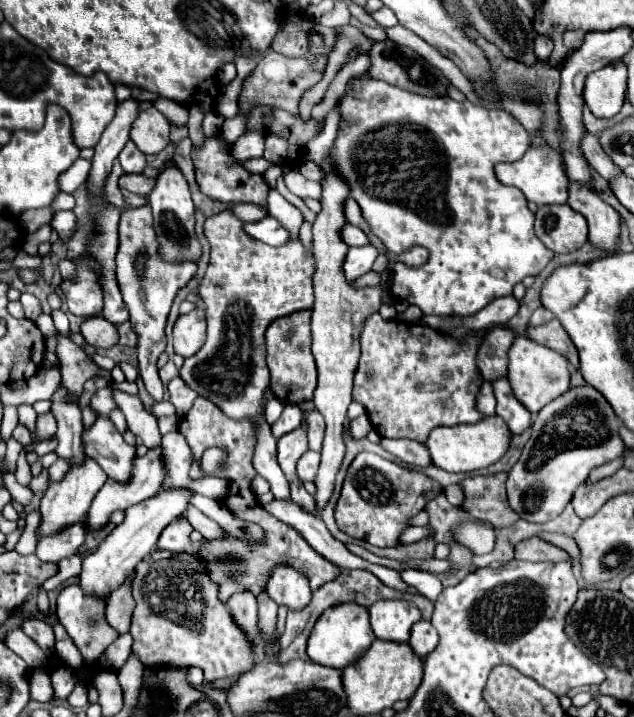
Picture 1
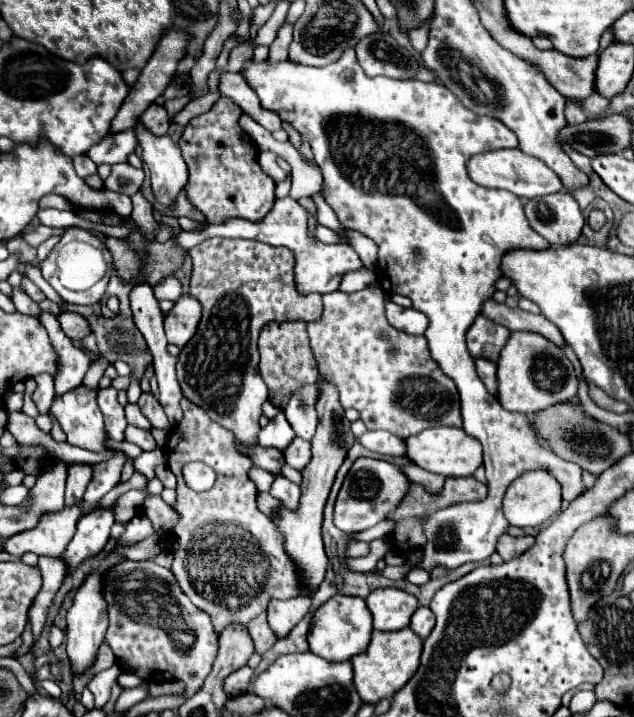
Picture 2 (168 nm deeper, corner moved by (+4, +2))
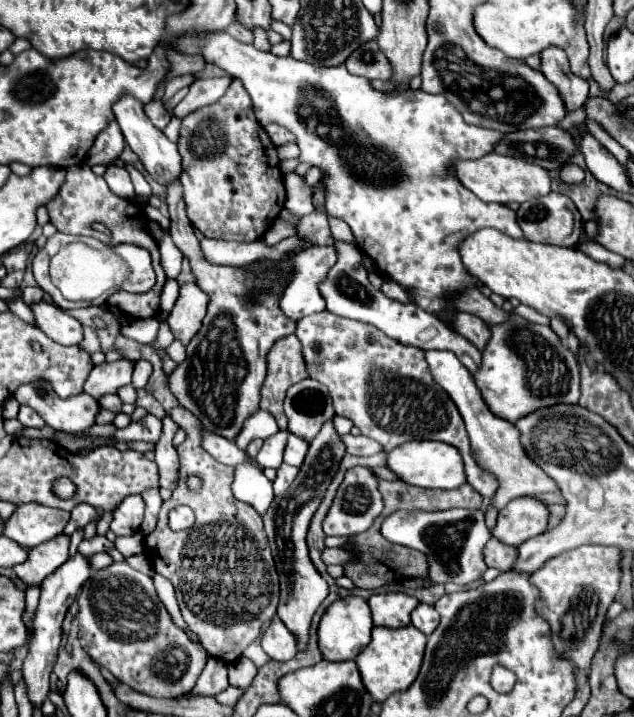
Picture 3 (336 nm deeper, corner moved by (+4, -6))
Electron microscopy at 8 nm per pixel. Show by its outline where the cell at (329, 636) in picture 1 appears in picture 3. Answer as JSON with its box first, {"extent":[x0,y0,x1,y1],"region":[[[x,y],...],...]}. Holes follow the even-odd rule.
{"extent":[318,595,372,661],"region":[[[348,595],[348,597],[342,597],[340,601],[334,601],[326,609],[326,613],[318,625],[318,645],[320,645],[324,659],[348,661],[348,659],[356,659],[356,655],[368,647],[368,643],[372,639],[370,633],[372,633],[372,617],[370,617],[366,599]]]}

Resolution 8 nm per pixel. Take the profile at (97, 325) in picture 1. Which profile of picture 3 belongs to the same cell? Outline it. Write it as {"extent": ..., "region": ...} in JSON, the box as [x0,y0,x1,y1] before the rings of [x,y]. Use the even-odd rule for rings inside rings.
{"extent":[32,303,82,345],"region":[[[32,303],[36,327],[42,329],[50,339],[58,341],[60,345],[78,345],[82,341],[82,325],[78,319],[62,311],[54,303]]]}

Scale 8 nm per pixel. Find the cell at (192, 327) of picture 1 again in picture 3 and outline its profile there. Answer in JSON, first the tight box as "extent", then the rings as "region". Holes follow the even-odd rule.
{"extent":[168,283,208,345],"region":[[[182,283],[178,301],[168,315],[168,323],[174,331],[174,337],[180,339],[184,345],[196,335],[196,331],[202,325],[202,319],[206,315],[208,307],[208,295],[198,289],[196,283]]]}

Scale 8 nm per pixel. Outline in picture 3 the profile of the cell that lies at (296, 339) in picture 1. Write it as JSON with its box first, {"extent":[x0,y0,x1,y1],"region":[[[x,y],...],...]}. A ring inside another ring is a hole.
{"extent":[260,335,306,431],"region":[[[288,335],[270,349],[268,353],[268,373],[262,385],[260,409],[272,413],[282,431],[288,429],[288,419],[284,417],[282,403],[288,387],[306,379],[306,365],[302,359],[302,345],[296,335]]]}

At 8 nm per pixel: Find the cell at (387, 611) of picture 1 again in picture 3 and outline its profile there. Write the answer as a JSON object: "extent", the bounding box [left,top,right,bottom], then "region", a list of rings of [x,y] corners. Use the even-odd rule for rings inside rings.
{"extent":[368,591,418,629],"region":[[[388,591],[388,593],[372,595],[368,599],[368,605],[370,605],[376,627],[398,629],[398,627],[410,625],[410,613],[418,605],[418,599],[406,593]]]}

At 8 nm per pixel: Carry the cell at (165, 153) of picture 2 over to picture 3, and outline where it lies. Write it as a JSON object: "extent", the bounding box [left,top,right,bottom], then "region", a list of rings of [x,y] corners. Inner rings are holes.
{"extent":[112,95,182,185],"region":[[[124,95],[124,97],[120,97],[120,101],[116,101],[116,105],[112,105],[112,111],[114,111],[116,123],[122,129],[126,143],[140,157],[140,161],[144,163],[144,167],[152,175],[152,179],[156,179],[160,185],[168,185],[174,179],[178,179],[180,171],[182,171],[180,153],[178,153],[176,145],[172,141],[168,141],[166,135],[152,125],[152,121],[148,121],[148,117],[144,113],[144,103],[136,101],[136,97],[132,97],[132,95]]]}

